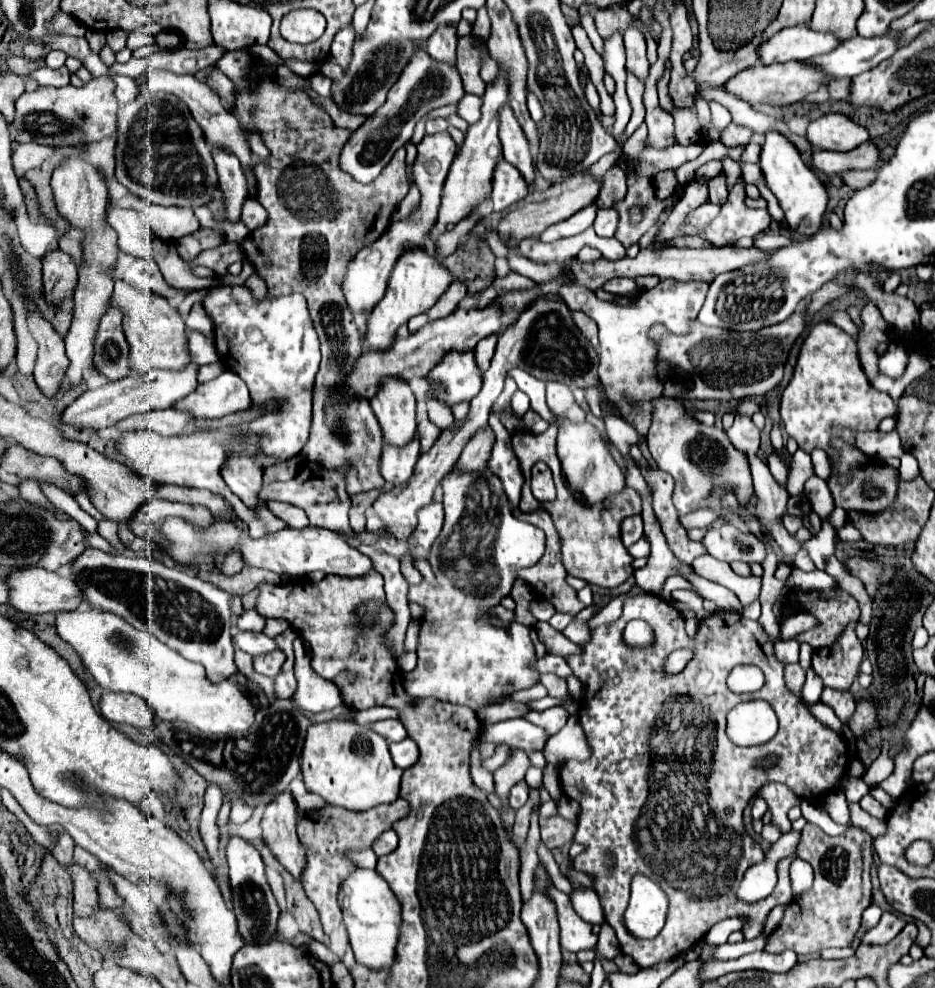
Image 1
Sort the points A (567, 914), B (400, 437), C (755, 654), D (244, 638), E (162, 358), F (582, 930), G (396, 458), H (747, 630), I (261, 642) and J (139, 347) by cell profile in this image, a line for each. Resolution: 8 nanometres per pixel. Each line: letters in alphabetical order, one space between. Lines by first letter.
A F
B
C H
D I
E J
G

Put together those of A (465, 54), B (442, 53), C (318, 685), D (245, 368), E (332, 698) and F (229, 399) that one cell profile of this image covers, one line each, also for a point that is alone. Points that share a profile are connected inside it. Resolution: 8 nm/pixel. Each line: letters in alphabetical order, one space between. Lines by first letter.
A
B
C E
D
F

